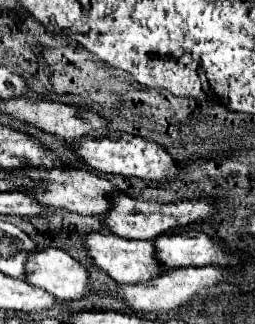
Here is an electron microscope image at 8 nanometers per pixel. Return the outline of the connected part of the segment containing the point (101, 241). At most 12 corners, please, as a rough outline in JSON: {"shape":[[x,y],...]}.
{"shape":[[90,232],[92,262],[120,284],[162,274],[152,240]]}

